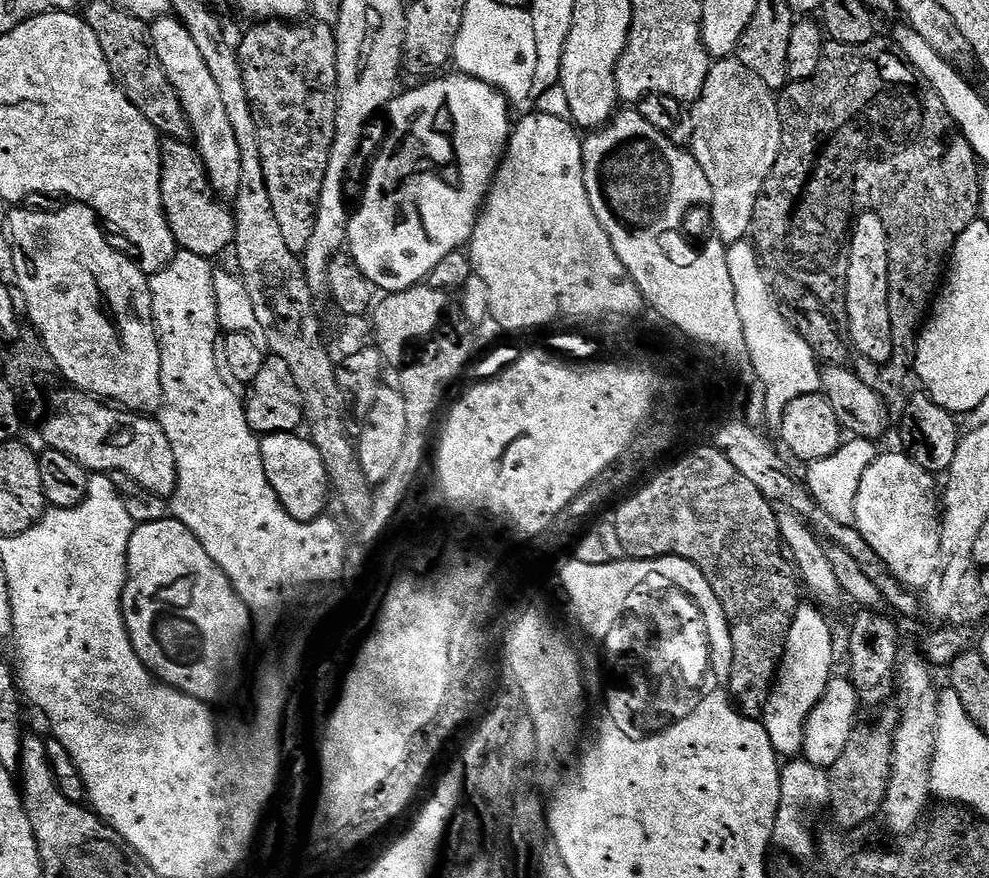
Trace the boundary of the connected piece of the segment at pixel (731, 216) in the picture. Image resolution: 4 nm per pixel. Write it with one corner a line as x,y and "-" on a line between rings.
720,58
708,69
704,89
698,99
691,105
694,118
694,134
690,151
692,157
702,166
702,174
710,182
712,191
712,224
716,227
715,235
731,246
743,241
752,231
756,195
762,190
782,146
782,122
778,96
772,91
754,70
744,66
737,58

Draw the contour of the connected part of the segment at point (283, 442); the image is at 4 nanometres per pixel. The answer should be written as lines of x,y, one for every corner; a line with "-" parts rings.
269,432
260,440
260,453
270,482
280,505
296,521
316,520
327,509
326,496
330,494
330,485
322,454
307,437
296,432

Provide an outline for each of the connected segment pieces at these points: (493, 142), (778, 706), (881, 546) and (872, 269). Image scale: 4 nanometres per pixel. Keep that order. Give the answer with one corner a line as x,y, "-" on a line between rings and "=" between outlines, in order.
440,74
435,78
425,79
417,88
412,88
409,92
401,91
393,99
386,109
388,120
392,123
392,129
388,132
388,141
384,144
384,149
376,156
376,161
372,164
372,173
368,176
368,189
364,192
364,201
360,204
360,209
351,213
348,221
348,239
346,248
362,274
372,285
373,289
381,293
401,292
407,288
415,288
417,284
427,281
430,270
446,258
446,254
463,249
472,239
472,232
476,229
476,220
480,217
480,210
484,206
484,199
488,196
488,191
492,188
492,179
496,176
496,169
500,167
500,162
504,158
504,151
508,149
508,137
514,127
513,121
508,121
508,108
510,101
504,97
504,93
492,87
491,84
482,82
473,76
455,74
=
801,603
790,622
784,657
776,672
776,682
772,685
772,693
762,717
764,729
766,734
770,734
770,742
777,757
796,758
803,753
806,722
810,718
810,710
818,706
822,694
826,694
826,686
832,681
832,659
835,656
832,628
828,625
827,618
814,605
=
903,451
888,452
877,455
876,461
862,474
856,499
855,528
874,548
875,553
886,562
886,566
903,584
913,590
923,590
934,578
940,561
940,521
942,504
938,499
938,480
933,473
922,470
=
876,212
862,214
851,229
847,247
846,332
853,351
874,366
892,361
893,322
889,308
889,234
885,222

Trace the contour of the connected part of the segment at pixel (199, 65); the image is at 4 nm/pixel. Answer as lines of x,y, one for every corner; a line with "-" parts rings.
175,15
160,16
151,21
152,41
154,50
158,54
158,62
162,62
162,70
166,70
166,78
174,86
178,98
182,102
182,110
192,127
192,140
195,151
199,152
205,168
208,169
208,181
217,197
235,197
240,177
240,155
238,154
238,141
234,138
234,130
226,110
222,107
222,97
218,85
202,59
197,44
186,30
186,26

